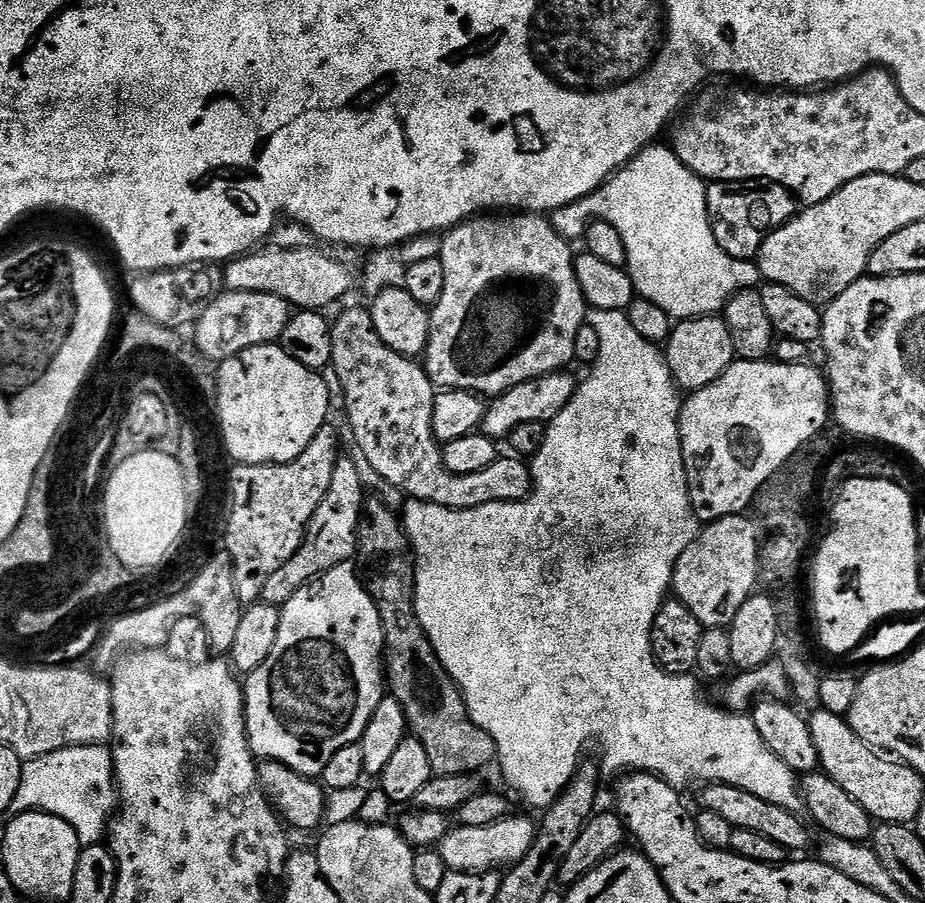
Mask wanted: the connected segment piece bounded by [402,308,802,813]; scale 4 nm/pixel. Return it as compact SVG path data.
M593 308L587 313L586 323L594 326L602 351L598 354L598 362L591 365L589 372L592 373L585 380L579 381L566 410L562 410L562 414L558 414L558 418L549 421L547 425L543 446L530 464L534 481L532 495L518 502L487 504L474 510L449 510L444 506L434 506L430 502L411 498L403 501L402 523L404 531L408 533L408 543L416 566L414 599L418 622L434 646L434 654L438 654L442 666L464 695L470 718L482 726L490 738L494 738L498 765L504 771L505 782L518 795L524 796L530 807L546 810L559 798L582 763L580 755L584 747L596 739L604 755L602 768L605 773L624 774L629 770L650 772L654 776L661 776L677 790L684 790L691 780L729 784L750 790L750 794L758 794L758 798L774 802L774 806L799 813L802 796L798 791L797 773L792 772L790 766L786 766L786 762L782 762L782 758L778 758L778 754L766 746L766 742L762 742L762 734L758 734L751 715L707 704L700 697L695 675L671 676L654 658L650 642L652 623L669 595L678 558L702 531L701 521L697 520L692 509L692 496L688 493L688 475L684 469L684 455L680 445L682 396L668 369L665 353L657 345L646 342L646 338L634 330L627 311Z

